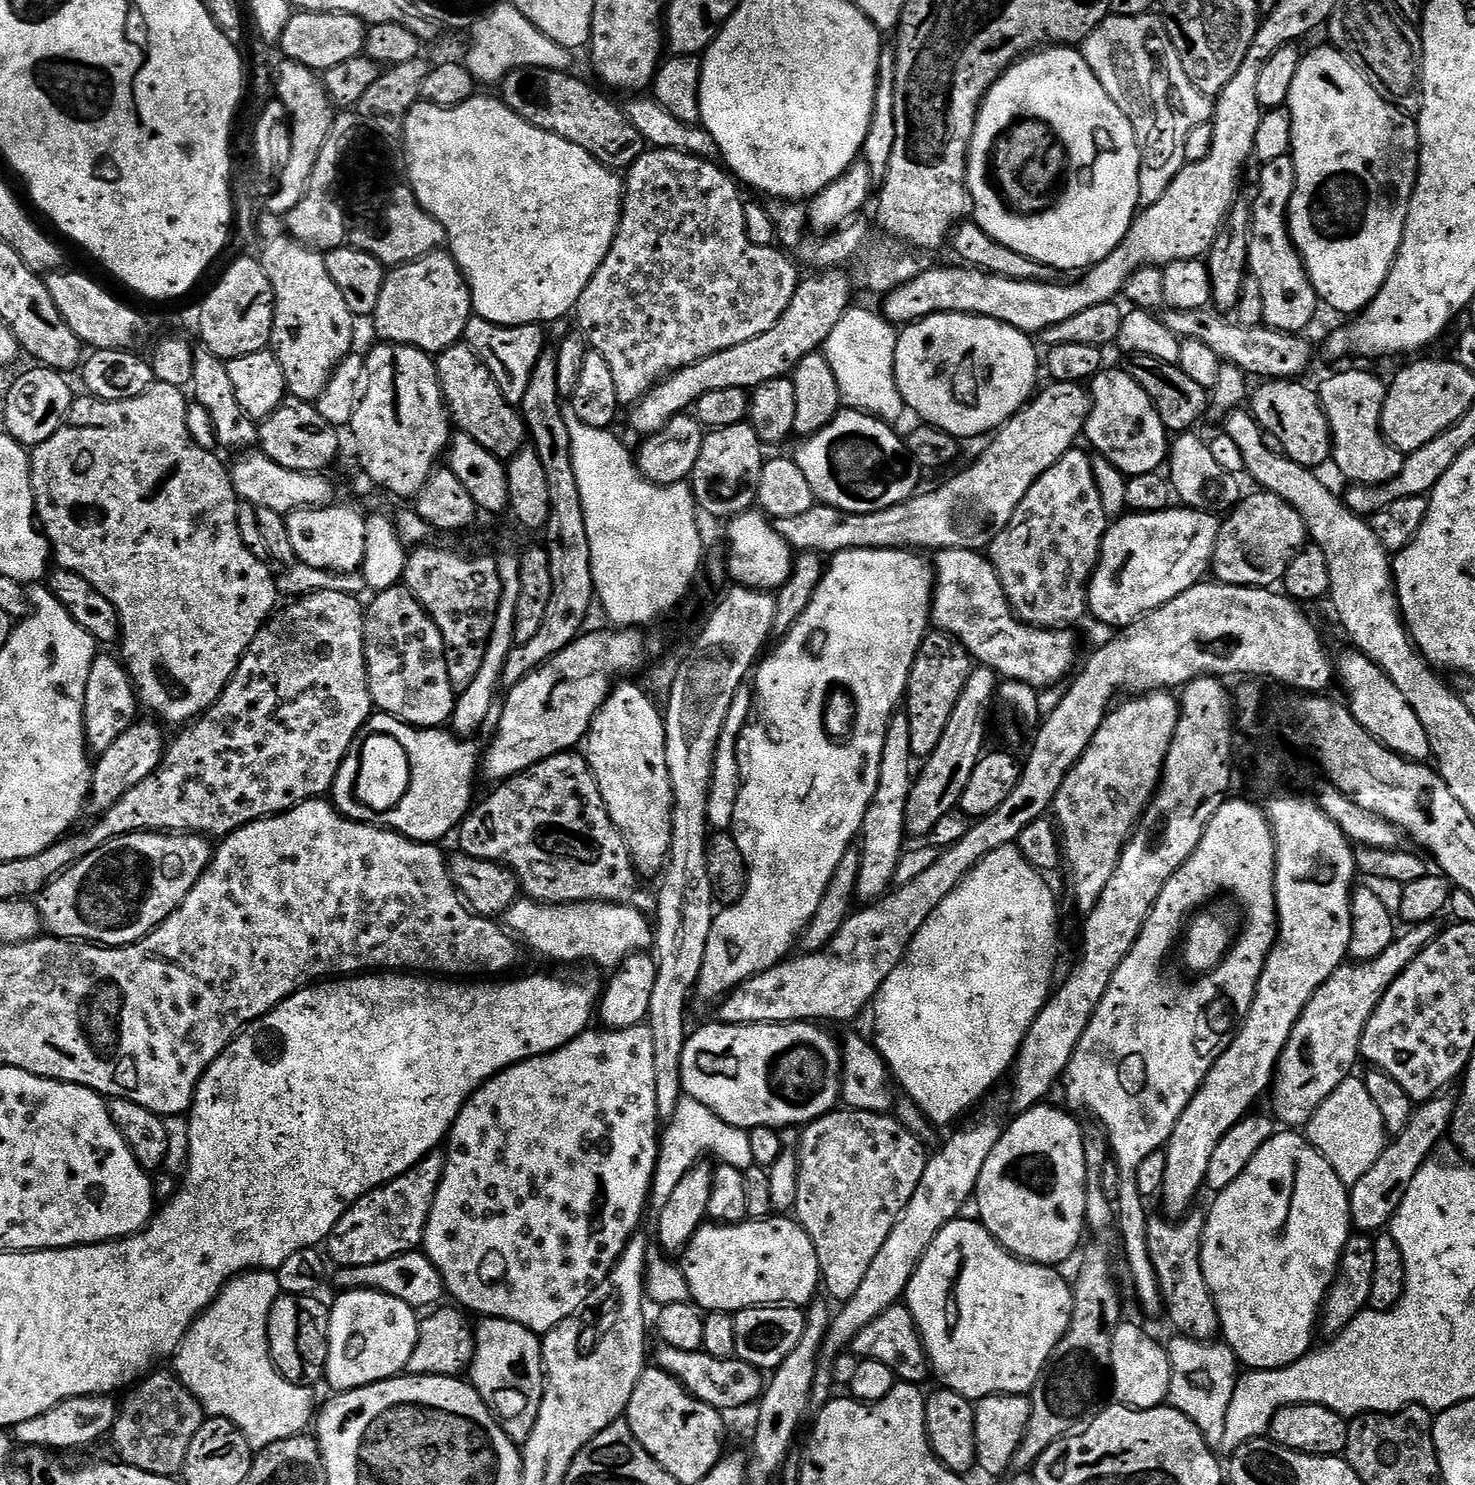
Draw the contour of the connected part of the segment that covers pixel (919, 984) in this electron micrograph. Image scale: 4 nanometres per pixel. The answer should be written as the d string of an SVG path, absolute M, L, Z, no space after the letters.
M1009 846L1002 850L994 850L994 854L986 854L986 858L979 860L976 867L964 877L964 881L941 902L938 910L934 910L930 918L926 918L922 930L914 934L908 953L904 955L894 974L890 974L886 982L882 982L871 1005L870 1012L876 1015L876 1049L887 1064L895 1083L904 1087L903 1095L916 1103L918 1110L922 1110L924 1117L933 1126L952 1123L955 1125L955 1120L963 1112L970 1111L1003 1076L1005 1079L1006 1073L1016 1063L1016 1056L1020 1053L1020 1047L1034 1018L1038 1018L1053 991L1052 971L1056 968L1056 896L1044 880L1047 880L1045 873L1030 866L1030 862L1026 862L1026 858L1020 853L1019 847Z

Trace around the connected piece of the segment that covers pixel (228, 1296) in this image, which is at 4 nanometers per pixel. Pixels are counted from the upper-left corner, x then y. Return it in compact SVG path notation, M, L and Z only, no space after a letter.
M253 1270L228 1281L216 1301L196 1317L196 1321L184 1335L184 1341L174 1353L174 1375L189 1396L209 1417L220 1416L238 1426L238 1430L254 1450L307 1433L314 1420L313 1389L286 1382L286 1378L282 1378L282 1374L274 1366L268 1349L270 1310L281 1294L280 1283L272 1270Z

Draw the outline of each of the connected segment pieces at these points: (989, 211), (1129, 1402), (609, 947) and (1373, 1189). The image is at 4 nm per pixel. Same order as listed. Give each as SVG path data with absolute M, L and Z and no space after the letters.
M1048 46L1043 50L1037 50L1025 55L1016 61L1012 67L1002 73L992 88L985 94L980 103L980 113L976 115L974 134L970 138L968 147L968 195L970 197L970 216L984 233L994 238L1002 246L1010 246L1018 254L1026 254L1026 258L1037 260L1039 264L1045 264L1057 270L1072 272L1075 268L1087 270L1098 262L1102 262L1120 245L1130 230L1132 221L1138 215L1140 203L1140 187L1138 186L1138 174L1140 173L1140 147L1138 138L1134 134L1134 126L1122 110L1106 94L1102 82L1090 70L1083 51L1072 46Z
M1121 1322L1112 1333L1112 1367L1110 1388L1116 1391L1115 1399L1127 1408L1150 1410L1159 1408L1168 1400L1170 1390L1170 1358L1167 1347L1147 1336L1136 1324Z
M521 898L510 906L502 920L507 931L513 937L518 938L519 943L525 949L537 952L548 960L561 960L564 964L572 964L575 960L589 960L600 968L614 970L626 958L630 958L636 952L648 952L654 944L654 928L648 920L636 908L631 908L631 903L623 904L539 904L536 900Z
M1441 1094L1433 1100L1417 1103L1410 1114L1409 1122L1385 1147L1378 1162L1374 1162L1374 1166L1370 1166L1370 1170L1366 1170L1366 1174L1362 1174L1358 1182L1350 1185L1348 1201L1352 1226L1357 1233L1376 1234L1391 1225L1398 1206L1402 1206L1402 1202L1417 1183L1416 1175L1419 1174L1420 1167L1427 1162L1428 1155L1439 1146L1440 1139L1449 1135L1458 1100L1455 1095L1448 1095Z

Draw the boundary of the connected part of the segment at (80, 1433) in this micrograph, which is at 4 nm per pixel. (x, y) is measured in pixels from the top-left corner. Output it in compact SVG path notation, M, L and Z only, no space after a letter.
M111 1395L75 1396L58 1402L46 1414L18 1422L14 1429L14 1440L17 1445L31 1446L36 1450L53 1450L52 1448L84 1448L95 1440L100 1440L111 1433L118 1404Z

